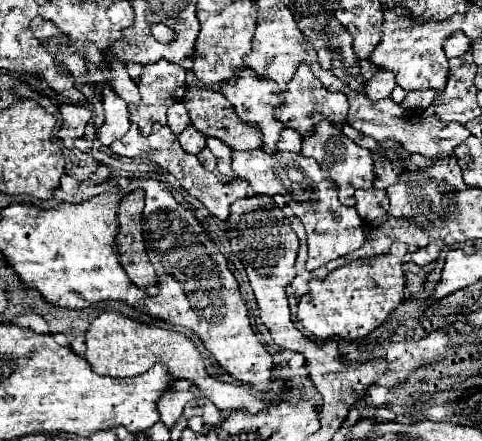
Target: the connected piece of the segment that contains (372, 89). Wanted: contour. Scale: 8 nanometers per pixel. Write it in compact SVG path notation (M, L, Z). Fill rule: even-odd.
M376 71L376 75L366 81L364 95L366 95L372 103L376 103L376 101L380 101L380 99L390 97L390 93L392 93L394 87L396 87L394 75L390 75L390 71Z

